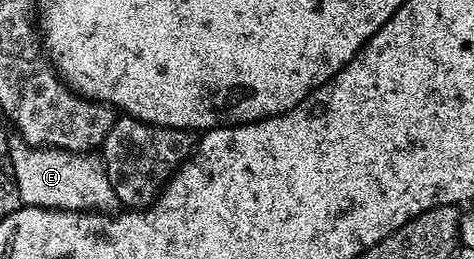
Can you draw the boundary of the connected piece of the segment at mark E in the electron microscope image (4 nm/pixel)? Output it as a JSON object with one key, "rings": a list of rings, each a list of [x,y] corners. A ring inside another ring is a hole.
{"rings":[[[61,152],[45,154],[32,153],[27,157],[25,166],[25,182],[23,178],[23,202],[27,206],[44,206],[47,210],[80,210],[82,212],[113,212],[118,209],[119,203],[115,190],[111,188],[111,180],[105,170],[105,163],[97,157],[93,164],[61,156]]]}

